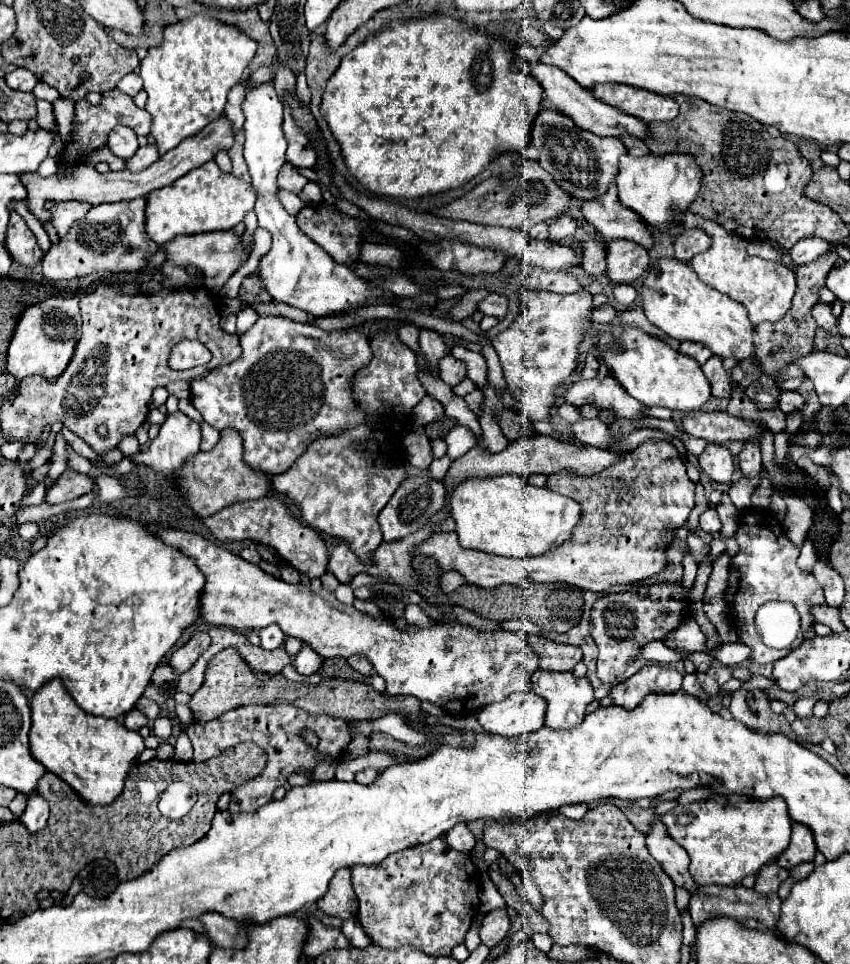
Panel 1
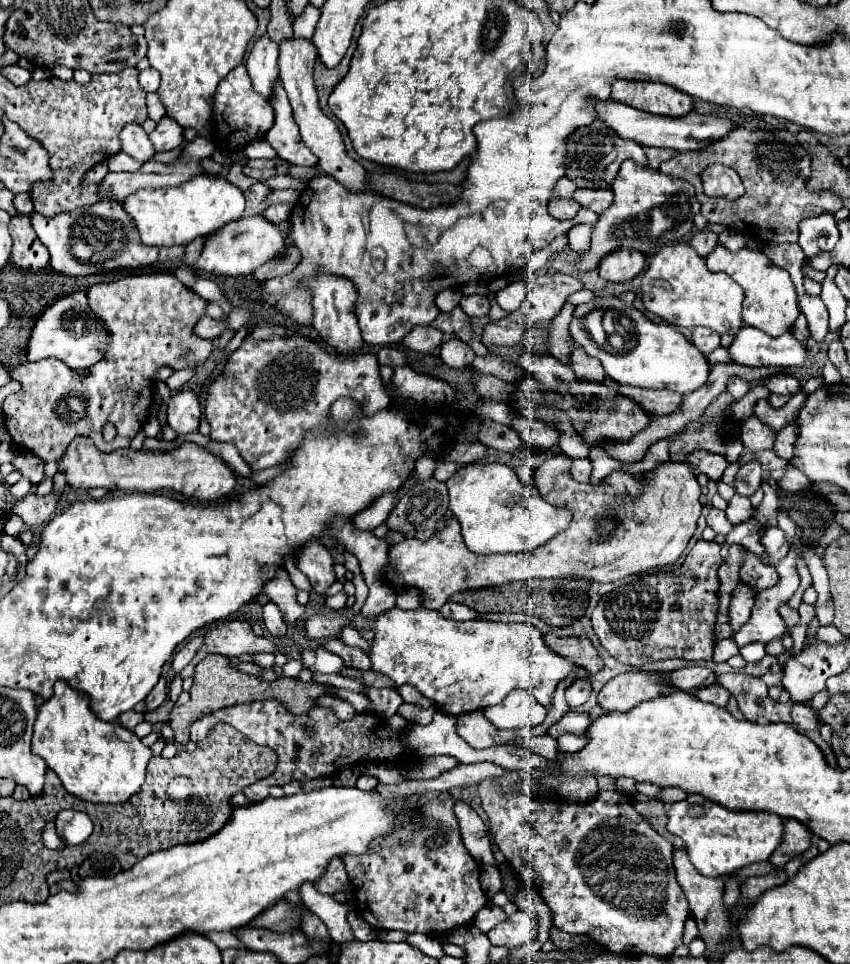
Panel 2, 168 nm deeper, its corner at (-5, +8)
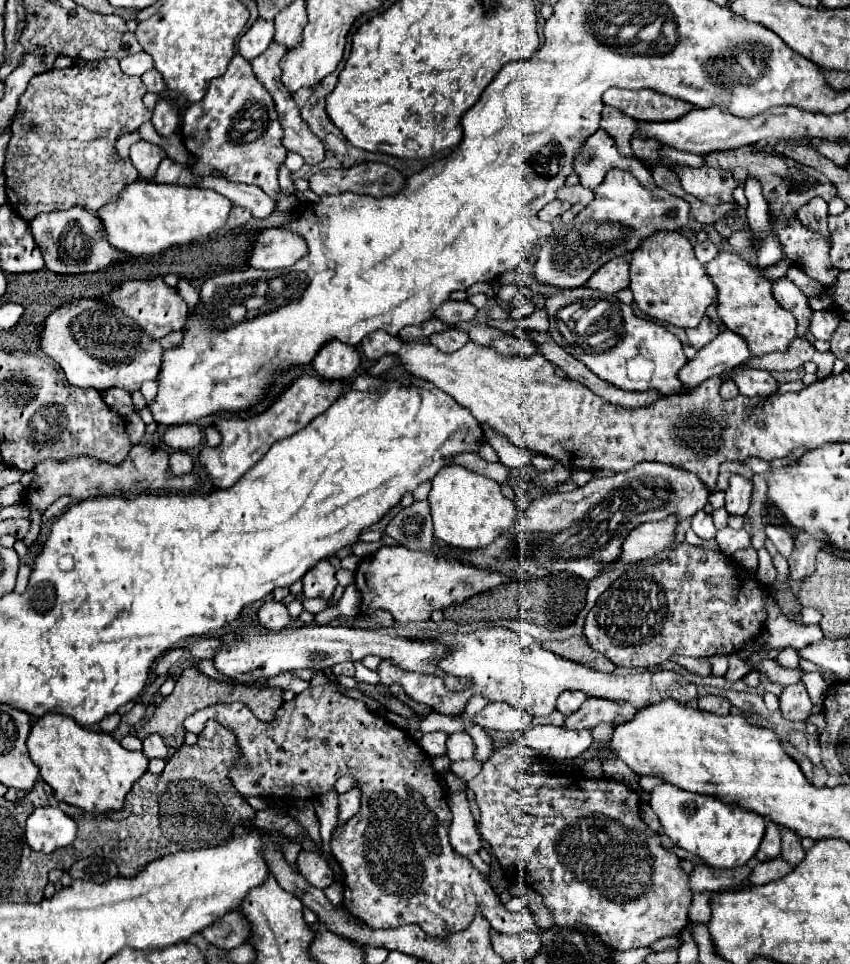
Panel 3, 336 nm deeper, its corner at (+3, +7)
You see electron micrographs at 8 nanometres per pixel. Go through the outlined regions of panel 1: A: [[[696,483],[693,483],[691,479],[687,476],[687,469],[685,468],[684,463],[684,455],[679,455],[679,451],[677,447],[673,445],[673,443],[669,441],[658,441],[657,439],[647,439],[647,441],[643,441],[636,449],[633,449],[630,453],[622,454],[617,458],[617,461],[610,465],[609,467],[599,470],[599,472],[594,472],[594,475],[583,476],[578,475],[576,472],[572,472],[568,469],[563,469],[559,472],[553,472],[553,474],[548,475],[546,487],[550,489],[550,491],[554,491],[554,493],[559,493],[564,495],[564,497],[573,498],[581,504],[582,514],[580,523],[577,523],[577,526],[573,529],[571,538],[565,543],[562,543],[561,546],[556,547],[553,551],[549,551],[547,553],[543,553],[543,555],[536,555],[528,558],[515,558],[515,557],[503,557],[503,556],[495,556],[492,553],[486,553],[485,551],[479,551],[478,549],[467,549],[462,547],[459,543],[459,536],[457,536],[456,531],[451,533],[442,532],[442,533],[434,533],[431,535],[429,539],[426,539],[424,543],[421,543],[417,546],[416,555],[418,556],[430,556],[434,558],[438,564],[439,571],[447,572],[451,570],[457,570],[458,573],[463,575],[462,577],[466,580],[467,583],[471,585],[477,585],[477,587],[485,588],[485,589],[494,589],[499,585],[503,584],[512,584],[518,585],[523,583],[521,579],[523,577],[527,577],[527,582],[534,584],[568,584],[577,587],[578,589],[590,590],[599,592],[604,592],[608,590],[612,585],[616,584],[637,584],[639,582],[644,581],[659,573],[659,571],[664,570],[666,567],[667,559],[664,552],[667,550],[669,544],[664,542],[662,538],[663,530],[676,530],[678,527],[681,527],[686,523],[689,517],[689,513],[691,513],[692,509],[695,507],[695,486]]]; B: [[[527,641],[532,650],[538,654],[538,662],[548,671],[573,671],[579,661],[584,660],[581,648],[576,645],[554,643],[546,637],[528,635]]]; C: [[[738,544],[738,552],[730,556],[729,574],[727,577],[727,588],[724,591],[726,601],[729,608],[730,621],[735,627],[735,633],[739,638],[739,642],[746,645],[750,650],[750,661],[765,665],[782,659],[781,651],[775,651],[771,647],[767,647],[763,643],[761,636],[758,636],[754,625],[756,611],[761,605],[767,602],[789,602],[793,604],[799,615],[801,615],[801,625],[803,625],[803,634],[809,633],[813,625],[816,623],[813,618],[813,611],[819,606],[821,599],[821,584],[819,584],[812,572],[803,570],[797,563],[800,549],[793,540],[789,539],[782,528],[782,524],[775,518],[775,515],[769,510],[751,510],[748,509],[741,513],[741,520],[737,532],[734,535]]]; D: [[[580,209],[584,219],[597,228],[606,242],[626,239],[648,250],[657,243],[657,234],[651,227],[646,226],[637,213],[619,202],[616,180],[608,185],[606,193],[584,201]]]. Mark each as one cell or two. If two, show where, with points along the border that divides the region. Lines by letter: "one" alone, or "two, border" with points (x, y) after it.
A: one
B: one
C: one
D: one

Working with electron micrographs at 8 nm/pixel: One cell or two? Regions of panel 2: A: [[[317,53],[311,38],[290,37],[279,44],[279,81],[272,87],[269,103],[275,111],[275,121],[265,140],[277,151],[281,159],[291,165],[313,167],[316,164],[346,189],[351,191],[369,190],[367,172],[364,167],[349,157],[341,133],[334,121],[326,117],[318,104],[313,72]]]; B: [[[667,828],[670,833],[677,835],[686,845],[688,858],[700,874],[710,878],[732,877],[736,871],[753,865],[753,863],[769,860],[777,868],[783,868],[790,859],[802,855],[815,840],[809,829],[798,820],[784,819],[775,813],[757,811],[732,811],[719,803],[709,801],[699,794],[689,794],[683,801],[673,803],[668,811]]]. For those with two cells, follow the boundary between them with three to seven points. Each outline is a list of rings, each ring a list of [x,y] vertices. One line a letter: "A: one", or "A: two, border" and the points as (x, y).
A: two, border (279, 80), (285, 90), (301, 141), (317, 158), (317, 164)
B: two, border (785, 819), (782, 822), (781, 840), (769, 859)

